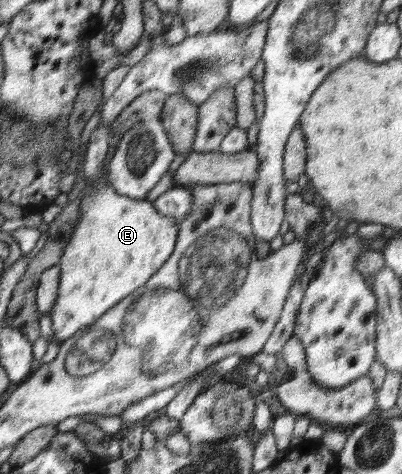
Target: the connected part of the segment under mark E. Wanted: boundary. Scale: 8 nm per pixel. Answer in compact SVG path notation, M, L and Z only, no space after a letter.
M97 125L93 129L92 135L89 137L89 143L87 143L87 152L85 153L85 162L83 164L83 172L85 173L84 178L87 179L87 183L92 185L92 189L84 195L80 203L80 214L79 214L79 224L77 228L71 234L71 238L67 242L67 245L64 247L63 253L61 254L60 260L57 264L60 267L60 276L59 276L59 287L57 299L55 300L55 305L52 307L50 318L52 319L52 328L53 328L53 337L57 342L63 342L68 340L75 335L81 327L93 326L93 323L96 319L99 319L108 309L111 309L114 305L117 305L124 297L131 295L136 289L139 289L142 285L145 285L145 282L148 279L154 277L158 273L158 270L161 270L165 265L166 261L171 257L171 254L174 253L175 246L178 241L178 224L175 219L170 216L162 215L161 212L155 208L151 200L136 200L127 197L126 195L119 195L113 188L113 185L109 182L108 179L108 166L105 166L105 159L107 159L109 151L109 141L110 141L110 127L107 125Z

